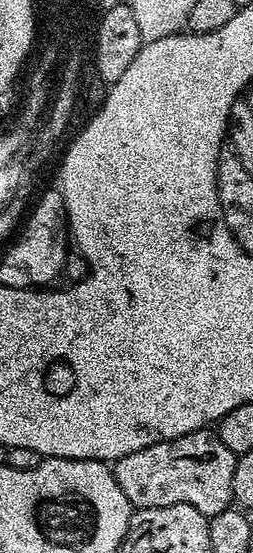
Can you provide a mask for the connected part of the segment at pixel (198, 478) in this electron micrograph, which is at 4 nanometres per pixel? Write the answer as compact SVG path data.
M196 430L194 434L179 436L170 442L156 442L151 444L151 448L139 448L139 452L118 458L112 463L111 469L119 488L123 488L123 496L127 496L130 507L146 510L171 504L191 504L191 508L199 508L199 512L212 516L230 509L233 502L231 476L235 476L236 463L237 455L230 452L227 444L218 440L216 433Z

